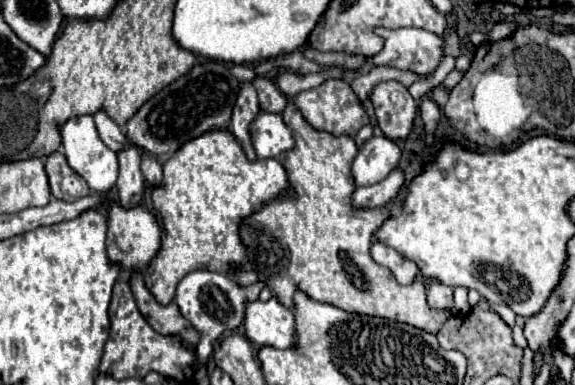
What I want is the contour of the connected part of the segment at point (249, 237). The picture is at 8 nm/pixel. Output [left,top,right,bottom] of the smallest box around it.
[240,104,450,334]

